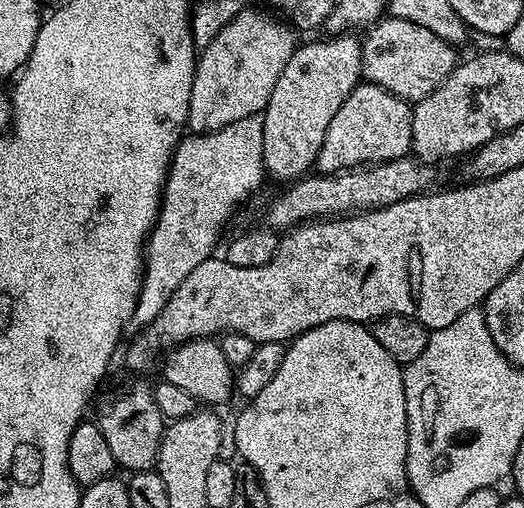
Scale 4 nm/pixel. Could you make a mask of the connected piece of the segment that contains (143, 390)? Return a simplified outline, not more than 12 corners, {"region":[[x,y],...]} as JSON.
{"region":[[147,385],[101,408],[121,471],[155,467],[166,419]]}

